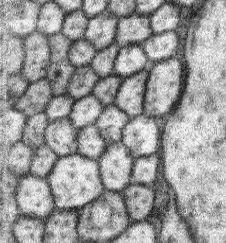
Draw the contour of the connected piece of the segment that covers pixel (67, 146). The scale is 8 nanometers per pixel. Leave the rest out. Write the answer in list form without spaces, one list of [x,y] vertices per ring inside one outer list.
[[[71,117],[53,122],[47,131],[47,143],[61,156],[80,153],[81,127]]]

